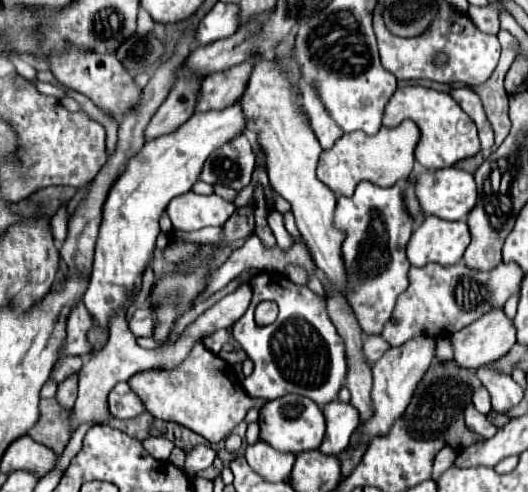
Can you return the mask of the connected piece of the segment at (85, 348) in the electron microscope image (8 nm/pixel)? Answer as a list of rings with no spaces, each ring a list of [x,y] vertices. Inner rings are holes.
[[[78,303],[74,305],[74,309],[70,311],[68,319],[66,319],[66,329],[68,329],[68,337],[66,337],[66,347],[60,353],[60,357],[66,355],[90,355],[92,353],[92,345],[88,341],[88,331],[94,329],[94,317],[88,313],[88,309]]]

